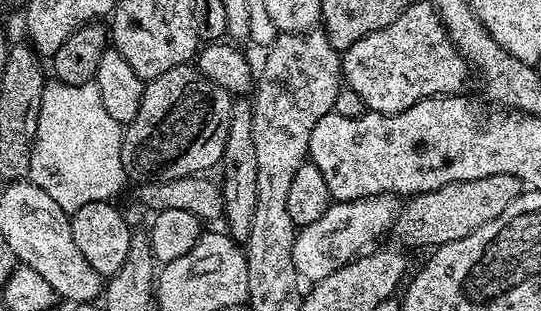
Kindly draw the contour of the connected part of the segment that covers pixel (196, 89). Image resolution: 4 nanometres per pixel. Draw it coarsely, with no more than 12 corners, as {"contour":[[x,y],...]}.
{"contour":[[191,62],[146,81],[128,181],[210,173],[232,93]]}

